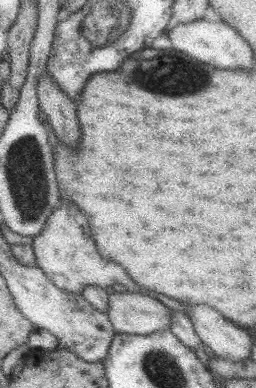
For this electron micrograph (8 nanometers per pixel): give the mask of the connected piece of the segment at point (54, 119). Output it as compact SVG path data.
M47 74L38 81L37 95L39 108L48 117L52 132L58 140L70 148L74 148L80 140L80 122L76 116L76 102L64 95L54 79Z

